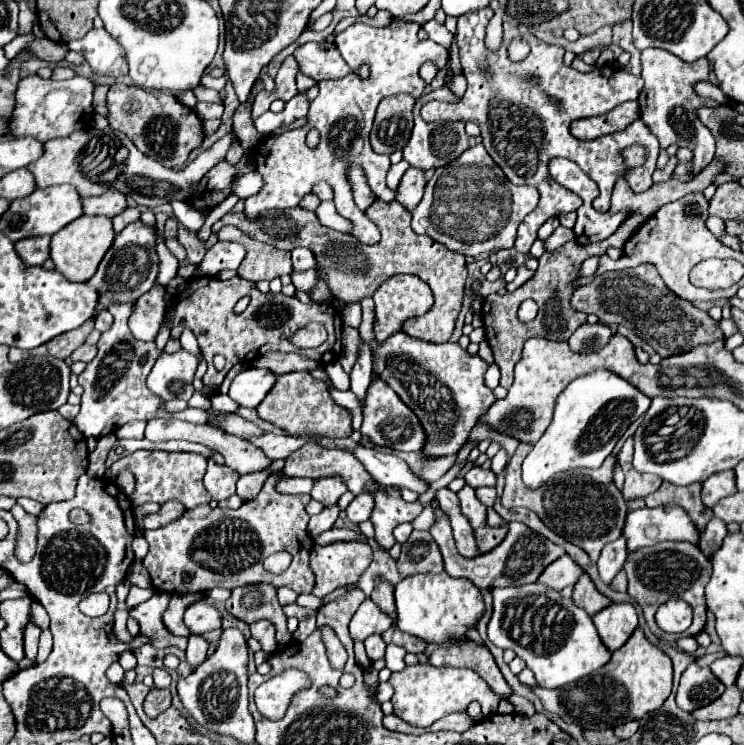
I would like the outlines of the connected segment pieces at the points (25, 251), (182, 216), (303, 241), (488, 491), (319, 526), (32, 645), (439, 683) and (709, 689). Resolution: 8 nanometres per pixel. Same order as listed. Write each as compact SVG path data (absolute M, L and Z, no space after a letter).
M38 236L36 240L20 240L14 250L18 252L24 264L42 266L50 256L50 236Z
M171 200L170 204L178 221L191 230L200 230L205 222L205 216L193 208L188 202Z
M376 200L366 210L366 216L378 226L382 234L378 244L362 244L350 234L342 234L332 228L324 228L316 220L314 212L304 210L300 206L288 208L284 212L268 212L268 216L264 216L264 220L258 220L256 224L244 220L242 212L226 214L222 218L222 224L234 224L246 236L272 244L276 248L304 246L312 250L316 256L316 268L326 274L326 284L332 296L344 304L362 302L366 296L372 296L380 288L380 284L384 284L390 276L396 276L396 274L418 276L434 292L434 304L424 316L408 318L402 326L402 332L412 338L424 340L424 342L446 342L452 336L454 322L456 322L456 316L460 312L462 298L464 298L464 282L468 274L464 256L444 248L442 244L434 242L428 236L416 234L410 226L410 212L396 200L394 202Z
M478 488L476 496L486 508L492 508L496 502L496 488Z
M332 506L332 508L324 508L318 516L310 517L310 524L308 524L308 534L314 538L318 536L320 532L326 532L332 528L332 524L336 522L340 514L340 508L338 506Z
M28 624L26 632L24 632L24 652L26 658L36 660L36 648L38 648L38 636L40 636L40 628L36 624Z
M426 664L406 666L402 672L392 672L388 682L394 688L394 696L392 696L394 714L404 722L412 726L422 726L422 728L428 728L430 724L444 718L446 714L464 712L472 700L480 702L484 716L496 714L498 702L500 702L500 696L494 694L492 688L488 688L488 684L476 672L466 668L460 668L460 670L450 666L436 668Z
M694 662L684 670L680 678L680 686L676 692L676 704L682 710L692 712L696 708L702 708L714 702L724 690L726 686L720 680L716 680L716 676L712 676L710 668L702 668Z

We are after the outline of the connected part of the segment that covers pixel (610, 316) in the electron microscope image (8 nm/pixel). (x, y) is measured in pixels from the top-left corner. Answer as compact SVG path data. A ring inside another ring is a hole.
M640 264L598 276L572 294L570 306L576 312L596 314L602 324L624 324L628 330L636 328L636 336L648 342L662 358L684 354L694 346L712 344L724 338L716 328L716 320L712 320L708 312L698 310L694 304L688 304L686 300L680 300L668 292L654 264Z

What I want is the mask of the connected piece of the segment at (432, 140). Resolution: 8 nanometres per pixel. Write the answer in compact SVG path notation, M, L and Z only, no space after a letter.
M440 86L438 90L432 90L424 96L420 96L416 100L416 106L414 106L414 130L412 130L412 136L408 140L408 144L404 146L402 154L404 154L404 160L412 166L412 168L418 168L418 170L432 170L432 168L440 168L440 166L446 166L450 164L452 160L456 160L464 150L476 146L476 144L482 144L482 136L468 136L466 130L464 130L464 122L436 122L436 124L426 124L422 118L420 118L420 108L430 102L430 100L444 100L444 102L450 102L450 104L456 104L460 98L452 94L452 90L448 86Z

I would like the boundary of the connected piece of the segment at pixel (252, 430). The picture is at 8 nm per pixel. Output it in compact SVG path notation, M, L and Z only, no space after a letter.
M238 414L220 416L216 424L222 426L224 432L234 434L234 436L238 436L238 438L250 438L250 436L260 436L260 434L262 434L262 430L260 430L256 424L252 424L252 422L244 420L244 418L240 418Z

